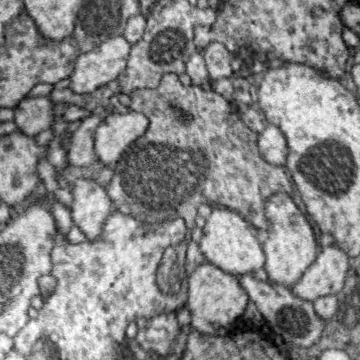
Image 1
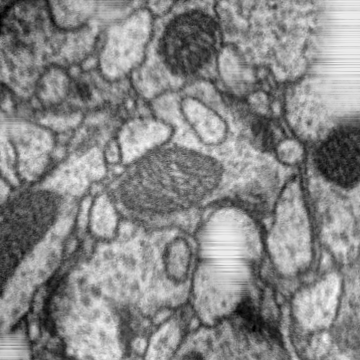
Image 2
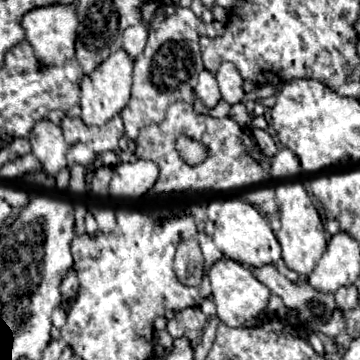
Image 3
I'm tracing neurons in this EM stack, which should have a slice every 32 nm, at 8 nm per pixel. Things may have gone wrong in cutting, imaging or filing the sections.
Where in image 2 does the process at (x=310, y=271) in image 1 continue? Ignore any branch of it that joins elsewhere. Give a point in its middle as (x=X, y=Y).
(x=316, y=309)

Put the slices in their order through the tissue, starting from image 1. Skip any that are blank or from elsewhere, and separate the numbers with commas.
1, 3, 2

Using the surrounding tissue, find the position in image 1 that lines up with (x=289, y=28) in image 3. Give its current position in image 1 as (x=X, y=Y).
(x=277, y=14)

